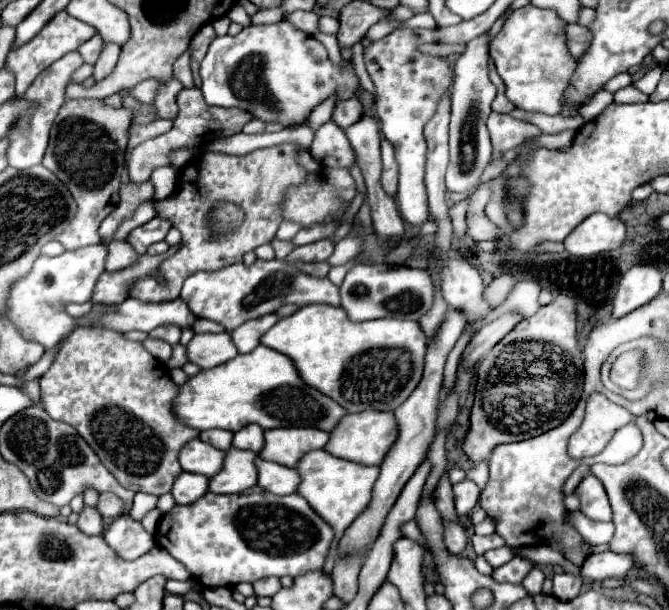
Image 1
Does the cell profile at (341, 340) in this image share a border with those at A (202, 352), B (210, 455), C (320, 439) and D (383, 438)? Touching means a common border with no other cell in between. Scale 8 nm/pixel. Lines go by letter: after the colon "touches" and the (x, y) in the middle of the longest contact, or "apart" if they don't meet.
A: apart
B: apart
C: apart
D: touches (371, 409)

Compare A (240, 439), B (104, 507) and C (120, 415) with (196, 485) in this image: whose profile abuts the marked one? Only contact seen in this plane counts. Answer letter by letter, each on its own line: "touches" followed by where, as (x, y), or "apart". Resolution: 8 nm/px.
A: apart
B: apart
C: touches (175, 480)

